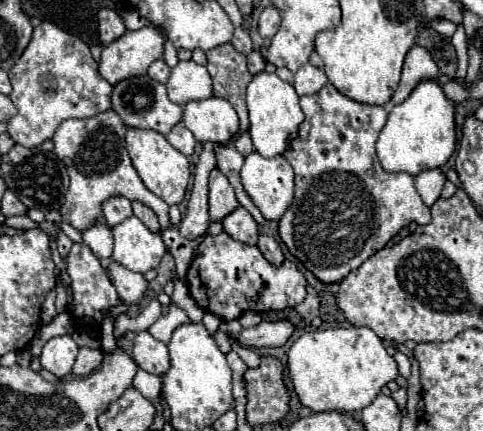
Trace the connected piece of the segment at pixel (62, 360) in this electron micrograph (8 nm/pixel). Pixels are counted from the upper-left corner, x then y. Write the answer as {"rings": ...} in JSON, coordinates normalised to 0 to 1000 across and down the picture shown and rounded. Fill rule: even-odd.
{"rings":[[[114,780],[89,803],[81,835],[93,858],[110,863],[118,877],[130,877],[147,863],[159,817],[164,803],[151,794],[147,780]]]}

